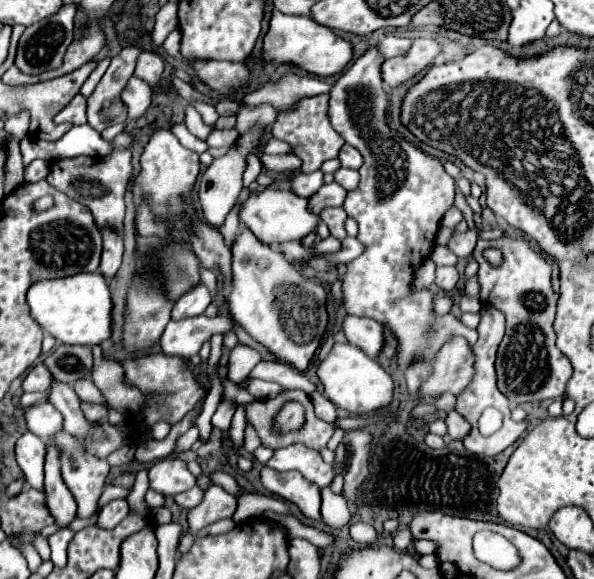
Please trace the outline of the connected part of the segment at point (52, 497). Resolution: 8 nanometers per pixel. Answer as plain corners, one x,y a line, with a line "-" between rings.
52,438
48,440
48,454
46,454
46,502
48,510
60,528
68,528
76,518
76,502
62,482
60,464
58,464
58,450
52,446

